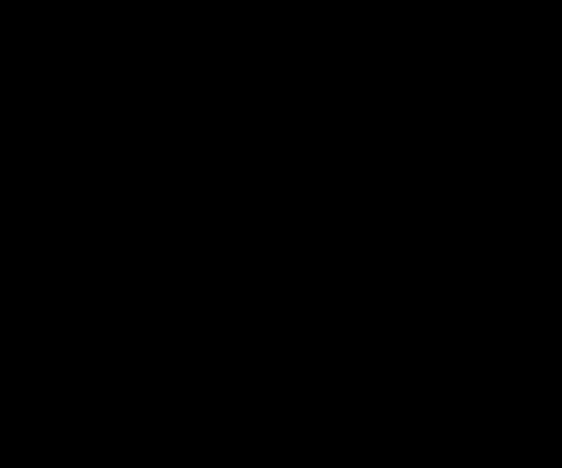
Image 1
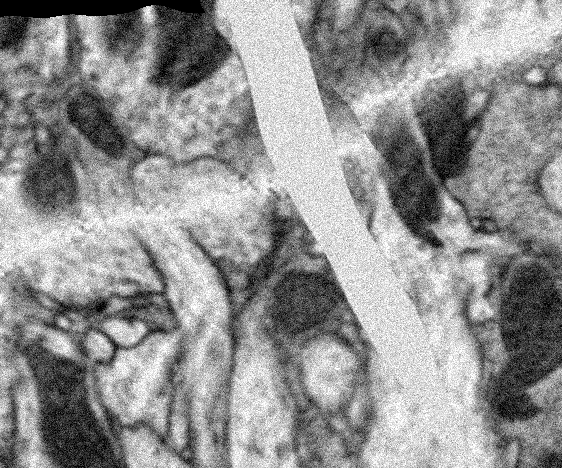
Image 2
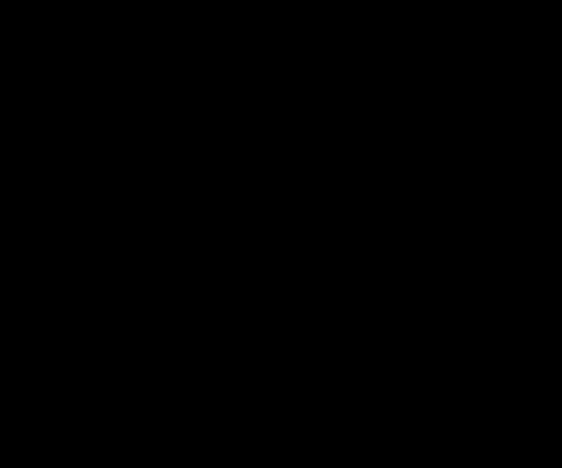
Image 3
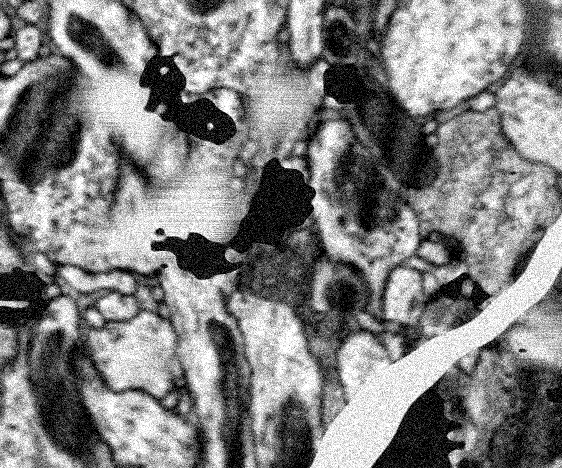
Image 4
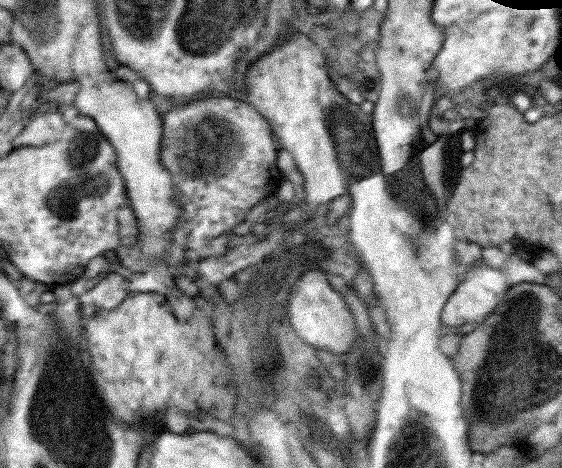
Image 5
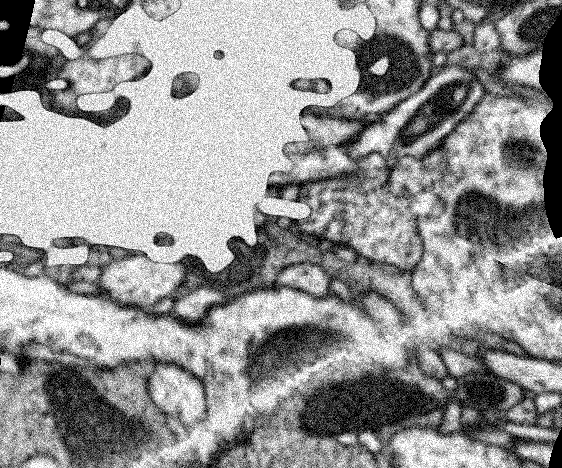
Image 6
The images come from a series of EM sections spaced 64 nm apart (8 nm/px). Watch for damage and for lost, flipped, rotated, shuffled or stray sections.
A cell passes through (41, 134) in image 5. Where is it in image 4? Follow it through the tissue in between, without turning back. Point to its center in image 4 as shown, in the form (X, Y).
(28, 40)

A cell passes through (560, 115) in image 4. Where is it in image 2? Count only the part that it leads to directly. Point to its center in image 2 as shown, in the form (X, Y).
(558, 74)

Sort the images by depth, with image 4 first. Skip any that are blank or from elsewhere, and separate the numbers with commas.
4, 6, 2, 5

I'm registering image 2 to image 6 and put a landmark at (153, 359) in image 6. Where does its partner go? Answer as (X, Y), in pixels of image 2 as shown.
(464, 327)

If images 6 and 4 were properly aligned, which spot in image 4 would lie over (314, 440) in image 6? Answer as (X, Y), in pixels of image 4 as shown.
(437, 171)

